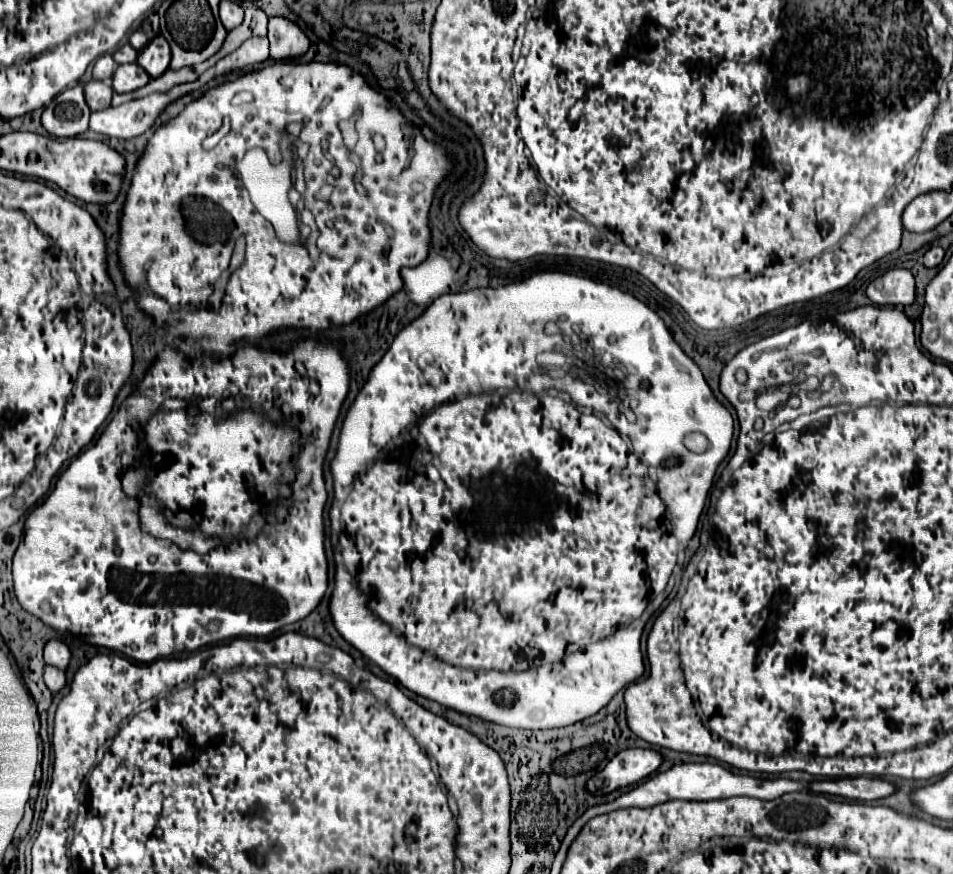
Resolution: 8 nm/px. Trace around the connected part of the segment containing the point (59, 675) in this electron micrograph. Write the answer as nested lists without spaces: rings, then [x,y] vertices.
[[[45,666],[45,674],[43,674],[43,680],[47,684],[47,688],[57,694],[63,686],[65,686],[65,672],[53,668],[53,666]]]

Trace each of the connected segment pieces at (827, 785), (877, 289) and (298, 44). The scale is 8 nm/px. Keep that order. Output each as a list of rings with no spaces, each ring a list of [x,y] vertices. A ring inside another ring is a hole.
[[[841,778],[841,780],[825,780],[809,784],[813,792],[827,792],[833,796],[843,796],[849,800],[881,800],[897,792],[897,786],[881,780],[881,778]]]
[[[893,268],[869,284],[867,296],[879,306],[911,306],[915,302],[913,274],[905,268]]]
[[[269,18],[269,44],[275,62],[301,58],[309,48],[307,36],[287,18]]]

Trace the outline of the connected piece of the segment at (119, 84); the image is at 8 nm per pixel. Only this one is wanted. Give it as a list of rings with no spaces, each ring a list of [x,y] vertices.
[[[121,64],[117,68],[117,72],[113,74],[113,90],[117,94],[125,94],[125,92],[133,92],[137,88],[143,88],[147,82],[151,80],[151,76],[139,66],[139,64]]]

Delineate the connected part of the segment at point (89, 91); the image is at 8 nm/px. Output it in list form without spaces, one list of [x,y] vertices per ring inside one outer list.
[[[91,80],[85,84],[85,100],[93,112],[109,108],[111,96],[113,96],[113,90],[99,80]]]

